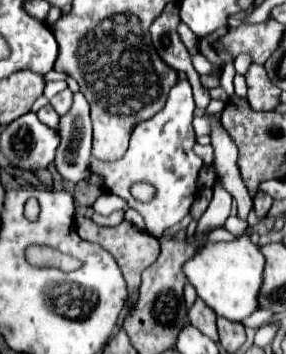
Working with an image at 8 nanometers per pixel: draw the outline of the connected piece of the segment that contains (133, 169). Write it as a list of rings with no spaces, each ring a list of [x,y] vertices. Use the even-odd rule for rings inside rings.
[[[177,81],[171,87],[165,107],[153,117],[139,123],[131,133],[131,143],[127,153],[115,163],[103,163],[91,157],[91,171],[105,179],[105,191],[123,197],[133,209],[137,209],[143,219],[145,227],[157,239],[163,237],[165,229],[177,225],[191,209],[191,203],[197,195],[197,175],[203,167],[203,161],[193,153],[195,145],[195,131],[191,127],[193,121],[193,95],[189,81]],[[135,183],[149,183],[155,187],[155,195],[151,201],[143,203],[131,195],[131,187]]]

